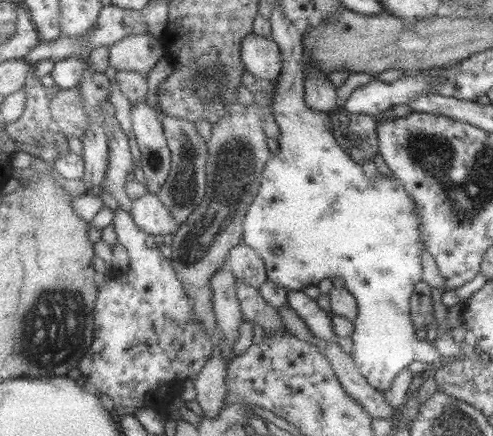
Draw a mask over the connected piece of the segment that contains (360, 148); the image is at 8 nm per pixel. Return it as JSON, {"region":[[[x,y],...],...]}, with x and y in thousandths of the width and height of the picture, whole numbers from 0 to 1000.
{"region":[[[698,245],[673,250],[675,284],[686,328],[722,374],[738,378],[746,365],[759,365],[773,351],[767,314],[771,273],[738,259],[698,259]]]}

